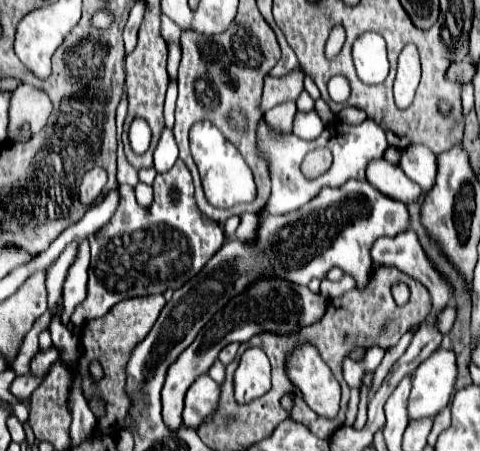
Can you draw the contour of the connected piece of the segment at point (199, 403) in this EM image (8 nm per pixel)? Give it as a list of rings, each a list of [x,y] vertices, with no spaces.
[[[208,374],[198,376],[184,398],[183,423],[198,428],[198,424],[218,406],[218,396],[218,384]]]

